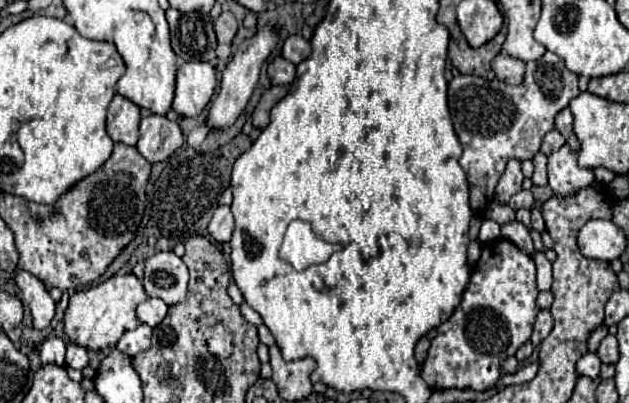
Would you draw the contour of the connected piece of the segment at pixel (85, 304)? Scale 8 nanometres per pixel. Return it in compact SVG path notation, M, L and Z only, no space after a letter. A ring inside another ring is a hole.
M115 274L99 286L79 290L69 298L69 308L65 312L65 334L71 338L71 342L87 350L115 346L123 332L135 330L139 326L135 308L145 298L147 294L143 290L143 284L137 280L135 274Z

